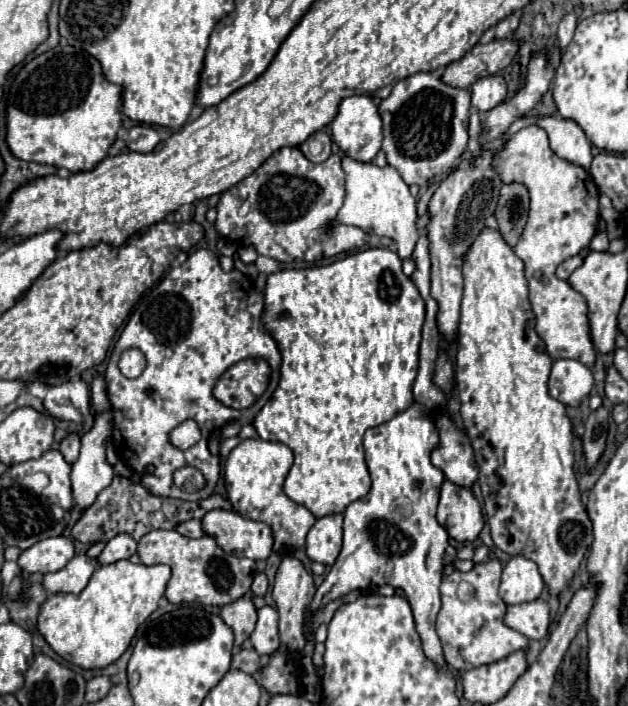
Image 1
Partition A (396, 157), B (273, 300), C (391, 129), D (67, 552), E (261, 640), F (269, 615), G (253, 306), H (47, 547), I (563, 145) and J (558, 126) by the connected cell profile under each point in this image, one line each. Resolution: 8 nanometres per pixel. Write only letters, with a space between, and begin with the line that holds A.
A C
B
D H
E F
G
I J

